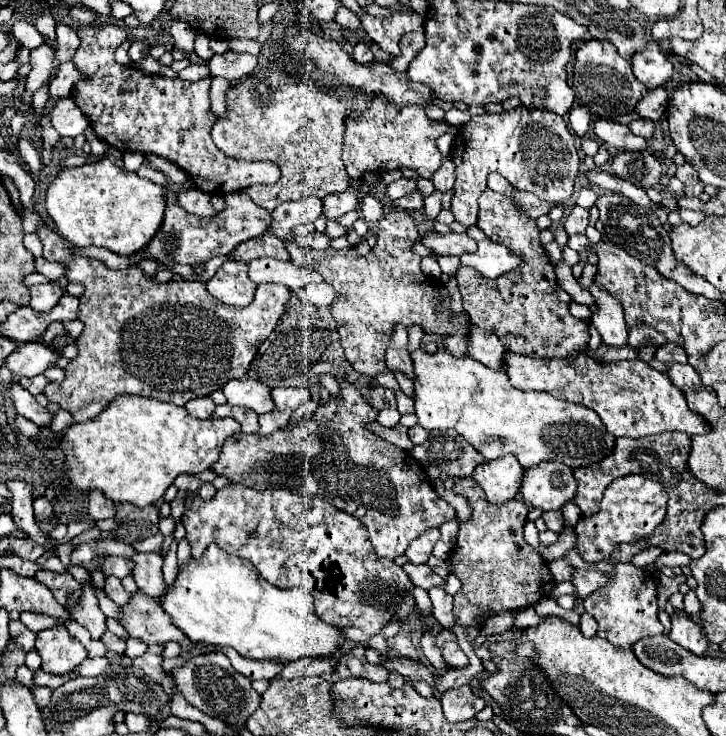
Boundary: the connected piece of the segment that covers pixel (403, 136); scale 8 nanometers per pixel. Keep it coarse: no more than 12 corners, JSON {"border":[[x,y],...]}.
{"border":[[380,94],[346,116],[342,162],[366,172],[442,164],[434,140],[456,131]]}

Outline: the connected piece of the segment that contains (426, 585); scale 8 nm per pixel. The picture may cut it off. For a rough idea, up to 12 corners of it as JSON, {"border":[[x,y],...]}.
{"border":[[404,564],[406,574],[416,586],[430,590],[442,586],[440,578],[428,564]]}

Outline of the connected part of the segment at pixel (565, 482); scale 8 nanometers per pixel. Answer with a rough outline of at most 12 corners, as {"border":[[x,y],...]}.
{"border":[[542,462],[524,472],[522,498],[560,510],[576,494],[572,468]]}

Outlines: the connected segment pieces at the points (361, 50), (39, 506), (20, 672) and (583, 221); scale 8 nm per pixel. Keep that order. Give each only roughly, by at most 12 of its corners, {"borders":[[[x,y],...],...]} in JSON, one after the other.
{"borders":[[[364,42],[354,46],[354,60],[370,64],[374,60],[372,50]],[[46,498],[34,500],[36,520],[50,516],[52,504]],[[25,665],[16,671],[16,680],[30,691],[36,687],[33,672]],[[574,206],[564,223],[569,236],[585,235],[588,210]]]}

